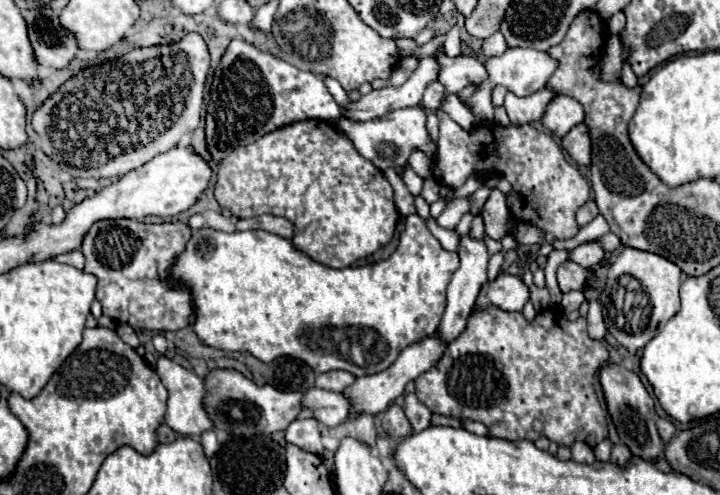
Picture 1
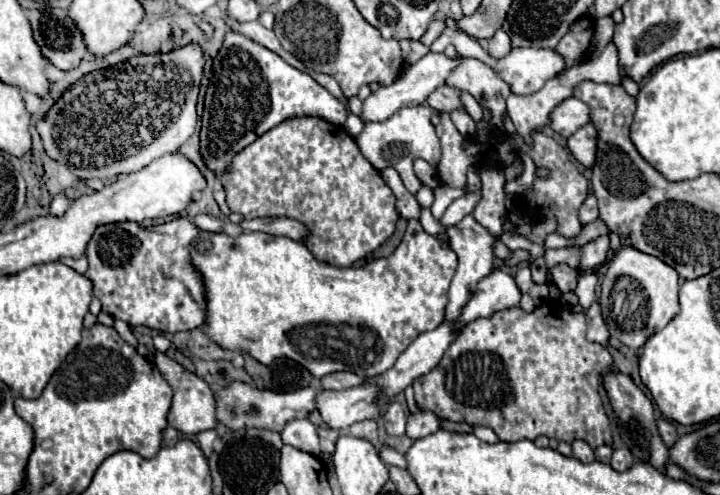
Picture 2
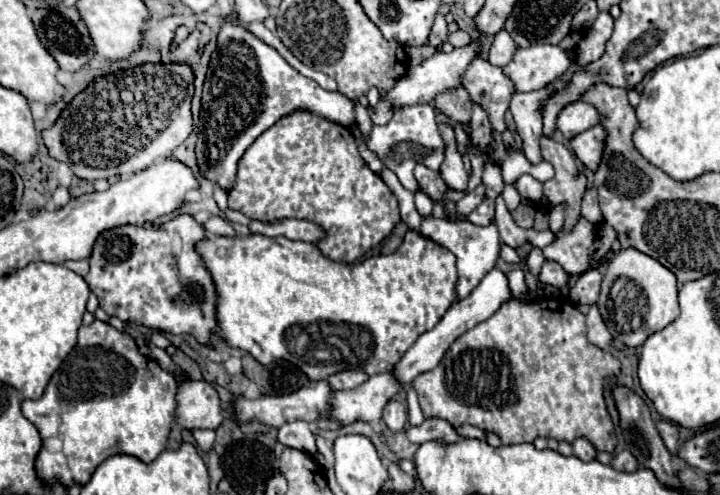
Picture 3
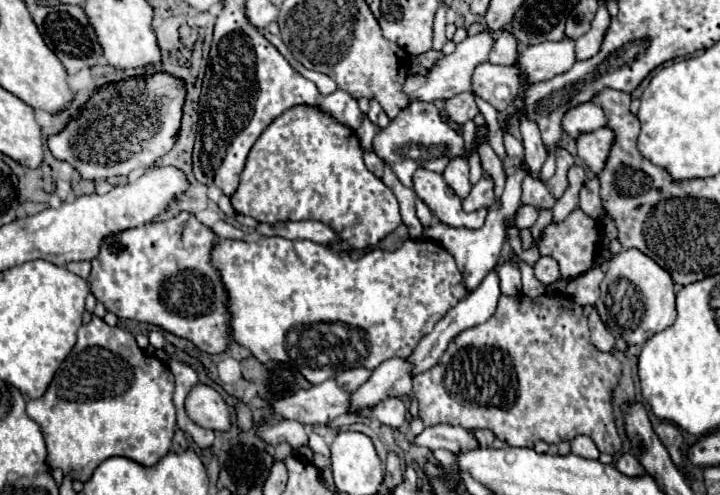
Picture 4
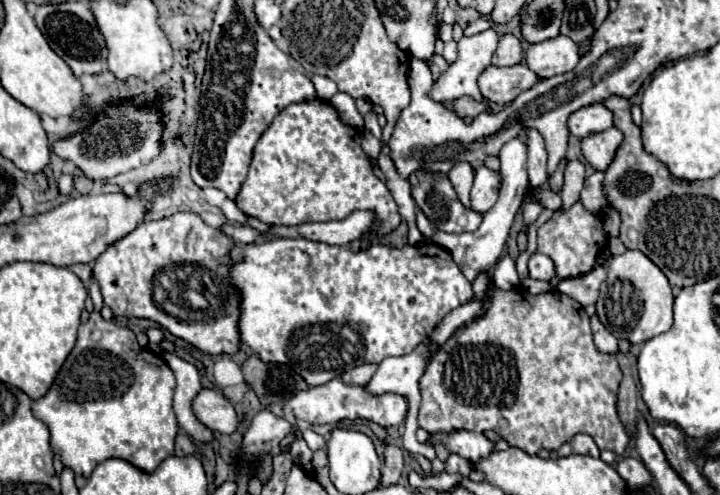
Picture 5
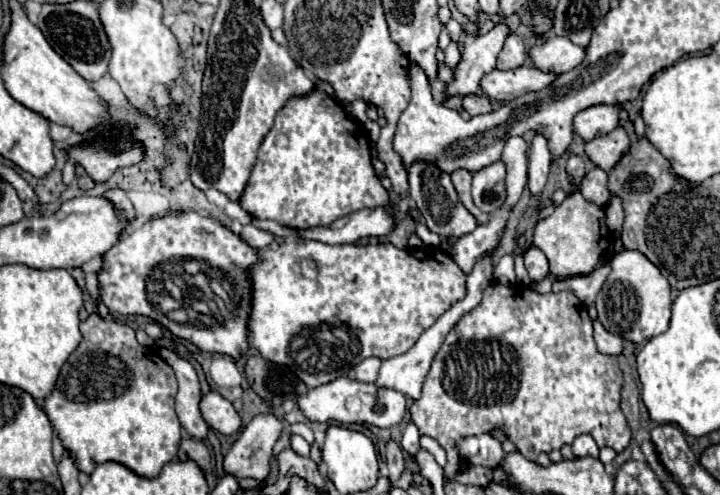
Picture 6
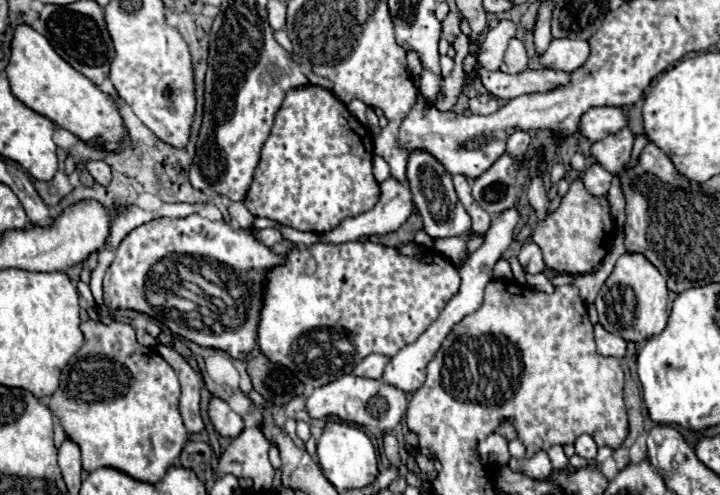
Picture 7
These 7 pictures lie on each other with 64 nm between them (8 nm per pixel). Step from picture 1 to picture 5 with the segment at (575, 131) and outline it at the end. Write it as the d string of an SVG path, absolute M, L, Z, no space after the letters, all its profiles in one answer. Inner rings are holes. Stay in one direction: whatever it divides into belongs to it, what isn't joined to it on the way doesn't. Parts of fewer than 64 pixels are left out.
M608 128L604 132L596 132L592 136L586 136L580 144L584 158L590 162L594 170L606 170L606 166L612 162L620 142L622 142L622 132L618 128Z

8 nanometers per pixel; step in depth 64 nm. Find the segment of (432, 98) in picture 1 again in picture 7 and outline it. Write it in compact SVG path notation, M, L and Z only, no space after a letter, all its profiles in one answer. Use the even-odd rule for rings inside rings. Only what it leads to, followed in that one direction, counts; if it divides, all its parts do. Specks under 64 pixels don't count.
M490 94L470 98L470 112L472 114L492 114L498 110L498 100Z

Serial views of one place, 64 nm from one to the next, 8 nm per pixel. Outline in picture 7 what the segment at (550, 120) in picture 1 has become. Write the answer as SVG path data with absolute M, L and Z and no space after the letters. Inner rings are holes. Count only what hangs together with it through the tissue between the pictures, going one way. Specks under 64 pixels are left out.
M590 108L582 118L580 118L580 134L588 138L590 142L602 140L610 134L616 134L620 128L628 124L628 118L624 116L622 108Z

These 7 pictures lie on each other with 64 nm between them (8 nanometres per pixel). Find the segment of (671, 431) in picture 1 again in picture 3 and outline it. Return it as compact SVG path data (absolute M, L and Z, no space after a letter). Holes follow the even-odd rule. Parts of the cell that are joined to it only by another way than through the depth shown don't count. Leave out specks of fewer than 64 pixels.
M660 420L656 426L658 426L658 432L660 432L660 436L662 436L666 448L670 450L670 454L676 454L676 450L678 450L678 442L680 442L676 424L672 424L672 422L668 422L668 420Z

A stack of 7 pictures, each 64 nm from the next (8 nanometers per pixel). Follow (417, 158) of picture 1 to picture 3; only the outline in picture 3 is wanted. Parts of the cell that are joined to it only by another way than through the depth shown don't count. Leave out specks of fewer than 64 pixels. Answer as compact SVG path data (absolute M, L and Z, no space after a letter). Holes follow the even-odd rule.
M416 164L414 176L416 176L418 184L420 184L420 190L424 190L432 200L442 198L442 194L446 192L446 184L440 178L440 174L430 170L430 168L426 168L424 164Z

